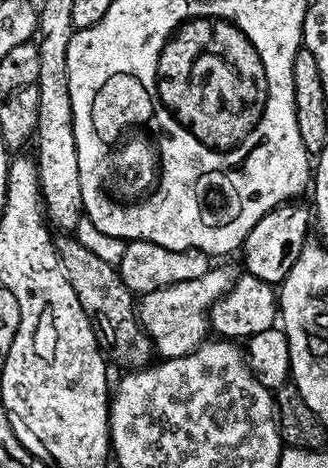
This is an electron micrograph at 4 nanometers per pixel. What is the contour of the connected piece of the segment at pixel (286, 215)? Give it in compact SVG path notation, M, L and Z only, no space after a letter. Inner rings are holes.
M290 200L281 203L267 216L247 232L245 241L240 247L239 255L245 261L244 273L253 277L258 277L270 284L278 284L297 266L297 261L301 258L301 253L305 250L305 237L311 234L311 210L308 205L304 206L304 201Z

